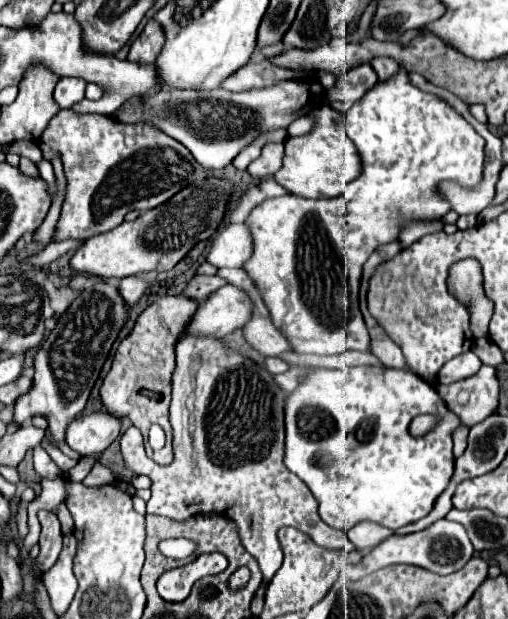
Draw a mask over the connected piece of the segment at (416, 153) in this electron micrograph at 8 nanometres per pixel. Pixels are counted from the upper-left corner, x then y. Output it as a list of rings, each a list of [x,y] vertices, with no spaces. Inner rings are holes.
[[[400,66],[400,70],[384,80],[384,82],[378,82],[370,92],[366,92],[366,96],[362,96],[348,112],[346,112],[346,130],[348,130],[348,136],[350,140],[354,142],[358,154],[360,154],[360,160],[362,160],[362,174],[352,180],[344,194],[342,196],[336,196],[336,198],[318,198],[318,200],[308,200],[308,198],[302,198],[302,196],[294,196],[294,194],[284,194],[280,198],[270,198],[266,202],[262,202],[260,206],[254,208],[254,212],[248,216],[246,224],[250,226],[250,234],[254,238],[254,254],[252,258],[242,266],[250,276],[252,280],[256,282],[256,286],[260,288],[262,292],[262,298],[272,314],[272,320],[276,324],[276,328],[280,328],[280,332],[284,336],[288,336],[294,352],[300,352],[300,354],[340,354],[340,352],[346,352],[346,350],[368,350],[368,330],[366,330],[366,324],[362,320],[362,314],[358,310],[358,288],[360,288],[360,276],[362,276],[362,264],[368,260],[368,256],[374,252],[374,248],[378,248],[380,244],[386,244],[386,242],[392,242],[396,240],[396,236],[402,232],[402,228],[406,224],[406,221],[411,219],[429,219],[429,218],[442,218],[450,211],[449,203],[444,200],[442,192],[440,192],[440,184],[442,182],[457,182],[462,188],[476,188],[478,182],[482,182],[482,172],[484,172],[484,138],[446,102],[446,100],[440,100],[438,96],[434,94],[426,94],[422,92],[420,88],[416,88],[414,84],[410,84],[408,80],[408,72],[404,70],[404,66]]]

